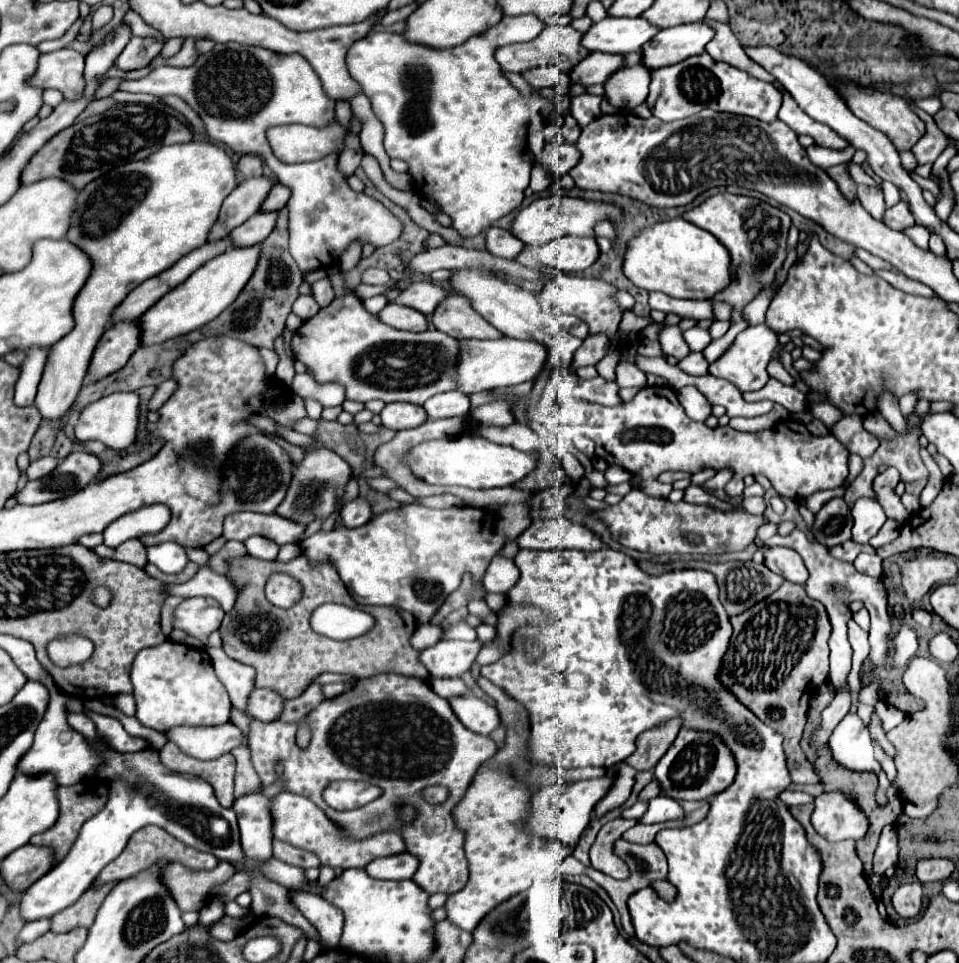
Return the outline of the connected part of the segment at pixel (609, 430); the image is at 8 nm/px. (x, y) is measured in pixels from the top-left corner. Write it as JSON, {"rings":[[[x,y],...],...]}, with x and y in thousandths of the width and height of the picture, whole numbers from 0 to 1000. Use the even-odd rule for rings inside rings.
{"rings":[[[578,364],[578,385],[567,381],[567,389],[559,393],[565,396],[565,406],[557,410],[554,405],[550,411],[540,414],[540,422],[536,423],[537,431],[530,416],[519,414],[509,421],[496,423],[486,433],[486,450],[492,454],[498,454],[503,443],[534,443],[536,448],[532,454],[548,445],[559,452],[559,458],[565,460],[565,466],[557,468],[562,471],[559,487],[551,495],[542,497],[536,504],[538,508],[567,510],[580,504],[580,484],[588,486],[585,477],[597,467],[597,456],[603,454],[601,443],[609,443],[609,452],[615,454],[621,464],[634,468],[636,477],[630,477],[634,483],[642,481],[657,489],[667,499],[668,509],[678,516],[696,517],[704,499],[719,496],[719,491],[728,491],[738,485],[745,489],[763,489],[763,497],[757,504],[757,514],[761,518],[774,514],[778,493],[799,493],[809,512],[824,518],[838,518],[855,508],[878,506],[884,495],[884,466],[868,452],[847,452],[840,441],[830,435],[820,435],[805,445],[786,450],[770,448],[763,443],[740,445],[734,439],[722,437],[713,429],[701,402],[672,402],[659,416],[644,423],[603,416],[594,411],[594,401],[586,398],[585,393],[594,386],[599,367],[600,364]],[[692,410],[699,410],[699,414]],[[540,433],[546,435],[546,439],[540,439]],[[568,462],[577,463],[580,472],[569,468]]]}

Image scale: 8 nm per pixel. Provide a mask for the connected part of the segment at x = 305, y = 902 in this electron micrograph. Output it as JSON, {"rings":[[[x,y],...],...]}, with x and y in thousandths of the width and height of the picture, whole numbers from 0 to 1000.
{"rings":[[[300,925],[300,934],[332,965],[338,981],[352,981],[357,967],[357,950],[352,942],[346,942],[332,929],[311,929],[311,925]]]}

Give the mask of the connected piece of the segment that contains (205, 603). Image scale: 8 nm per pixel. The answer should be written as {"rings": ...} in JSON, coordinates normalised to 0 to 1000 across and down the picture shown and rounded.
{"rings":[[[200,620],[184,630],[179,651],[215,668],[217,659],[229,651],[231,641],[234,634],[229,626],[219,620]]]}

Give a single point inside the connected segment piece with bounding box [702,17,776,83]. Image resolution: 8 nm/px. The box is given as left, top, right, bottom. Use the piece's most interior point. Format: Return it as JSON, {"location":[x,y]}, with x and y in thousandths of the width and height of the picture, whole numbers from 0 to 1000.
{"location":[755,48]}

